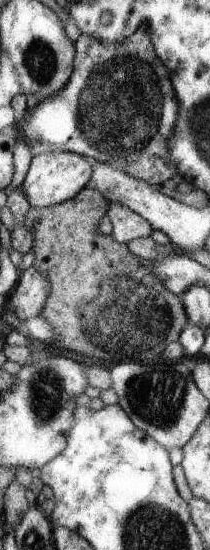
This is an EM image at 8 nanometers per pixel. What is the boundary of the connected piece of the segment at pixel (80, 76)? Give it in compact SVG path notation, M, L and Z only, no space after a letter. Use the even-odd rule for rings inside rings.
M140 27L136 34L116 44L106 44L81 34L73 45L75 55L69 81L63 89L25 111L19 120L19 138L29 146L33 155L62 151L81 154L155 186L162 185L169 178L174 179L177 168L169 162L169 138L176 122L178 102L168 70L154 54L148 30Z

